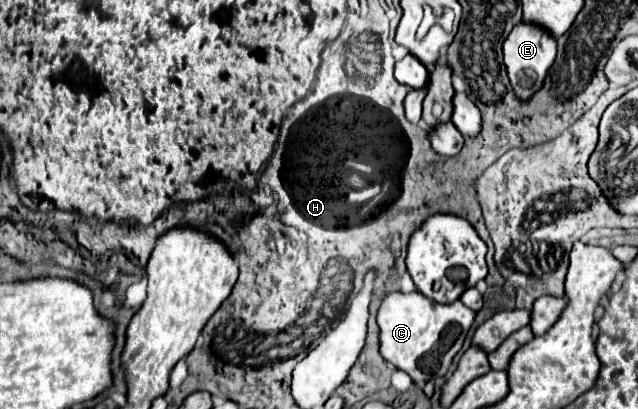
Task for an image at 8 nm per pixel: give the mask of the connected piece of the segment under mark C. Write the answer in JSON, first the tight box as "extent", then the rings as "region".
{"extent":[377,291,475,387],"region":[[[391,291],[383,297],[377,311],[381,357],[405,371],[417,385],[423,387],[427,379],[437,379],[447,373],[455,353],[461,349],[465,335],[473,325],[473,319],[475,313],[461,301],[441,305],[423,297],[419,291]]]}

